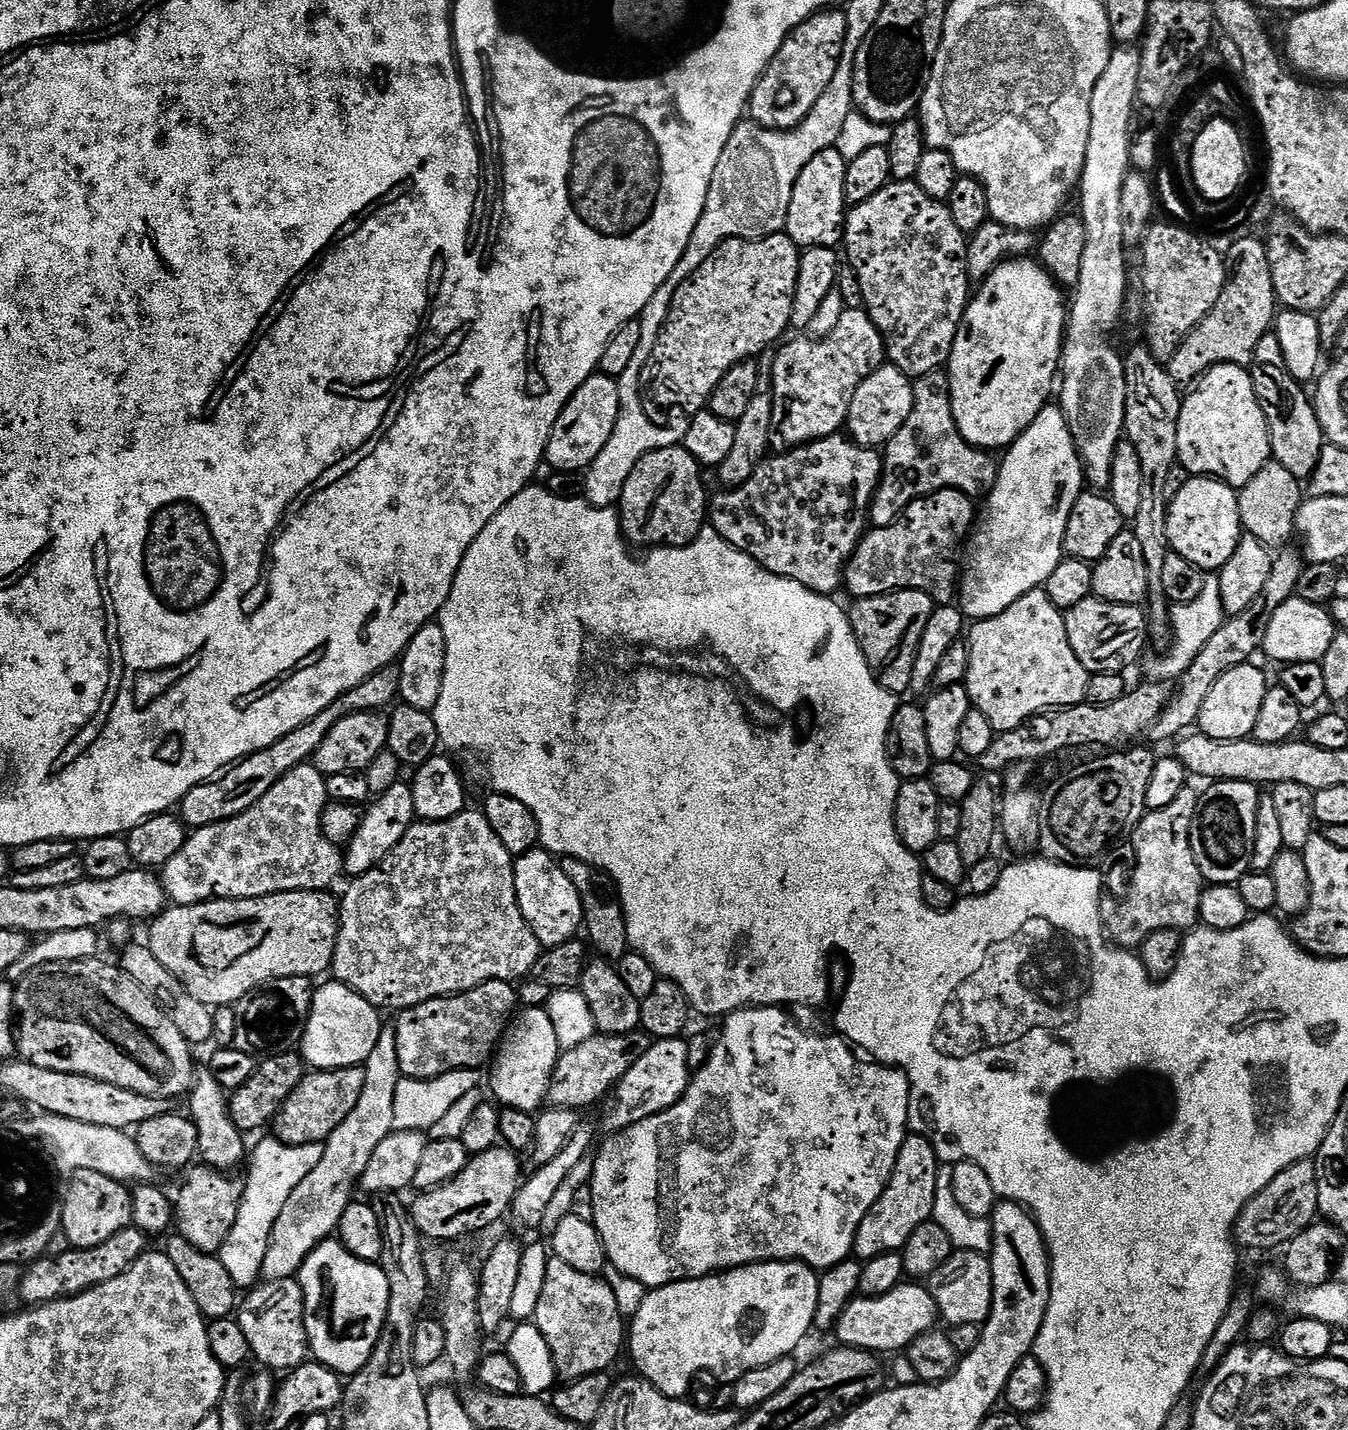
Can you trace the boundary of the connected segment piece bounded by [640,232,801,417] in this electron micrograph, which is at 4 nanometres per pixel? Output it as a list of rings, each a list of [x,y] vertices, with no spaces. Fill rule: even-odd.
[[[784,232],[767,236],[761,240],[725,240],[710,254],[710,258],[706,258],[706,262],[702,262],[702,266],[698,266],[698,270],[694,270],[694,274],[690,274],[690,278],[686,278],[686,282],[682,282],[682,286],[678,286],[678,290],[670,297],[668,317],[664,327],[656,335],[656,343],[651,345],[652,353],[640,375],[640,395],[644,398],[644,409],[648,416],[655,417],[656,412],[664,412],[667,408],[685,408],[688,414],[701,411],[712,396],[714,386],[718,386],[718,382],[722,382],[722,374],[726,374],[726,370],[730,370],[730,366],[743,360],[759,357],[764,354],[759,354],[759,352],[766,351],[784,331],[789,331],[796,283],[798,282],[798,270],[800,269],[800,253],[801,249],[797,248],[796,243]]]

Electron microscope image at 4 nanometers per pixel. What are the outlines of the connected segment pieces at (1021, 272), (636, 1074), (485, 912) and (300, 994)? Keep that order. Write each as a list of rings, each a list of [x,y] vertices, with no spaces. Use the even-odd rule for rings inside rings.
[[[1032,258],[1004,261],[984,277],[977,288],[980,289],[977,292],[975,289],[968,301],[964,321],[946,365],[948,389],[952,395],[954,422],[962,438],[976,448],[1004,450],[1026,431],[1034,418],[1038,418],[1045,404],[1049,403],[1051,396],[1048,395],[1051,392],[1053,395],[1064,351],[1066,296],[1064,300],[1061,285],[1053,280],[1043,264]]]
[[[687,1039],[656,1040],[649,1043],[646,1054],[642,1054],[642,1058],[638,1058],[638,1062],[630,1066],[607,1101],[608,1109],[604,1112],[605,1133],[621,1132],[654,1114],[665,1112],[684,1097],[689,1079]]]
[[[465,810],[459,812],[454,818],[442,822],[413,823],[412,828],[406,830],[406,834],[398,842],[398,846],[394,846],[394,850],[390,850],[390,854],[386,854],[386,858],[379,866],[366,874],[355,877],[351,883],[344,900],[342,896],[339,901],[340,929],[330,972],[331,975],[336,975],[333,977],[339,983],[350,986],[358,994],[362,994],[362,998],[366,998],[366,1002],[370,1002],[378,1010],[413,1008],[439,996],[454,996],[457,992],[465,992],[487,980],[520,982],[533,971],[541,956],[542,949],[538,938],[534,938],[534,930],[530,930],[530,926],[526,922],[526,918],[522,918],[522,910],[518,906],[514,886],[514,857],[506,850],[506,846],[502,846],[498,834],[494,834],[494,830],[490,830],[490,822],[486,822],[483,811]]]
[[[299,976],[271,980],[243,996],[234,1006],[236,1012],[234,1048],[255,1058],[293,1051],[304,1039],[304,1028],[308,1025],[308,1015],[312,1009],[313,991],[313,981],[307,976]]]

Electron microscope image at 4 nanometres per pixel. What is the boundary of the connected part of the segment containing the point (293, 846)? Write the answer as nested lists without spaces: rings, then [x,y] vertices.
[[[299,764],[250,810],[229,820],[195,829],[182,850],[162,869],[165,897],[173,905],[201,900],[241,900],[279,892],[322,892],[342,876],[342,852],[322,832],[322,810],[329,804],[328,781],[312,765]]]

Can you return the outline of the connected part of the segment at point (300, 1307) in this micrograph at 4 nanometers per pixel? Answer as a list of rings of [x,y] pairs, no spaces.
[[[299,1279],[270,1280],[253,1287],[245,1296],[248,1297],[245,1300],[243,1297],[238,1308],[238,1319],[242,1331],[246,1333],[246,1342],[250,1342],[252,1356],[260,1359],[265,1369],[280,1371],[280,1374],[305,1363],[310,1349],[304,1325],[304,1295]]]

